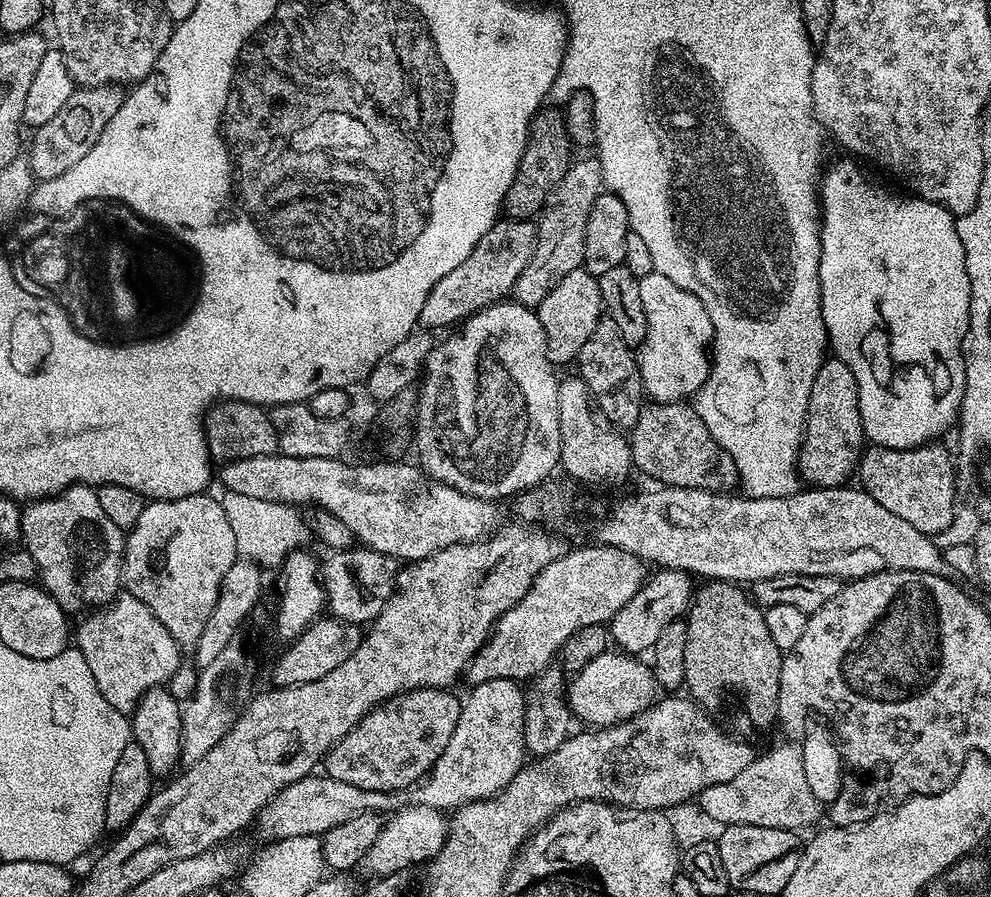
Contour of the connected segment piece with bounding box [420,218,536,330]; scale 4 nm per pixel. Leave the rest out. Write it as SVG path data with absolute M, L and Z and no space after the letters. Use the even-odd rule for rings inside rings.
M497 219L490 230L482 234L474 250L470 250L470 258L466 258L462 266L454 266L446 278L438 278L420 311L420 324L425 329L437 330L447 324L463 322L489 304L503 301L513 291L516 279L530 262L535 240L536 224L531 219Z

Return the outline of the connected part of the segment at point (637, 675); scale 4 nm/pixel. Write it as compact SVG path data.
M607 650L587 663L581 672L571 677L572 682L570 680L566 688L567 704L571 709L571 715L577 721L585 720L588 723L585 725L593 729L609 728L612 724L621 724L623 720L634 718L639 712L645 712L647 708L652 707L658 696L658 685L655 676L652 675L651 667L640 660L643 659L620 650Z

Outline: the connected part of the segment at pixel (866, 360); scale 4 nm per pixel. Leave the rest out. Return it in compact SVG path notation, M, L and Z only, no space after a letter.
M852 158L840 160L832 169L825 171L818 188L820 202L820 309L822 322L828 331L828 342L835 359L850 366L850 374L858 382L858 402L862 414L865 437L877 448L906 450L919 448L940 438L940 435L957 423L964 396L963 336L967 332L970 314L970 274L966 274L966 250L962 250L962 238L958 238L956 220L941 204L921 200L912 194L907 198L908 208L900 208L900 200L891 196L884 188L879 188Z

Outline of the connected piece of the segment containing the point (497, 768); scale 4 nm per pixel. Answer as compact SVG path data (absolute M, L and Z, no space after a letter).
M491 680L475 685L461 703L458 726L431 773L411 789L412 804L455 810L475 800L497 796L525 767L524 711L526 692L517 681Z

